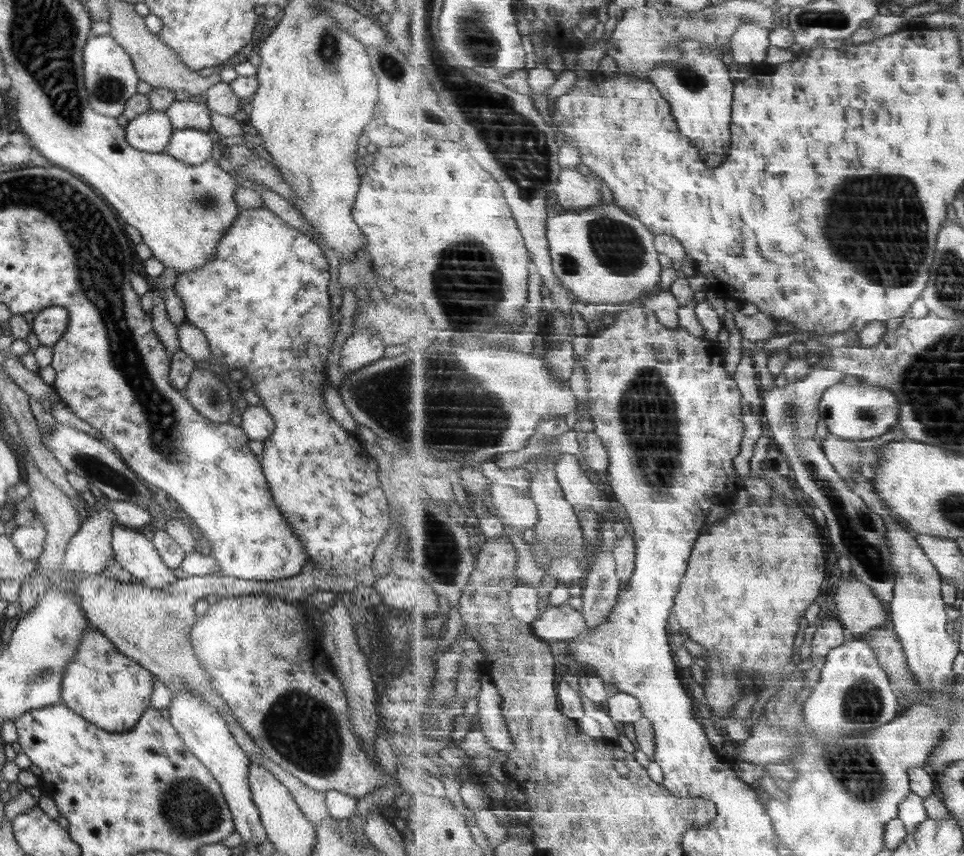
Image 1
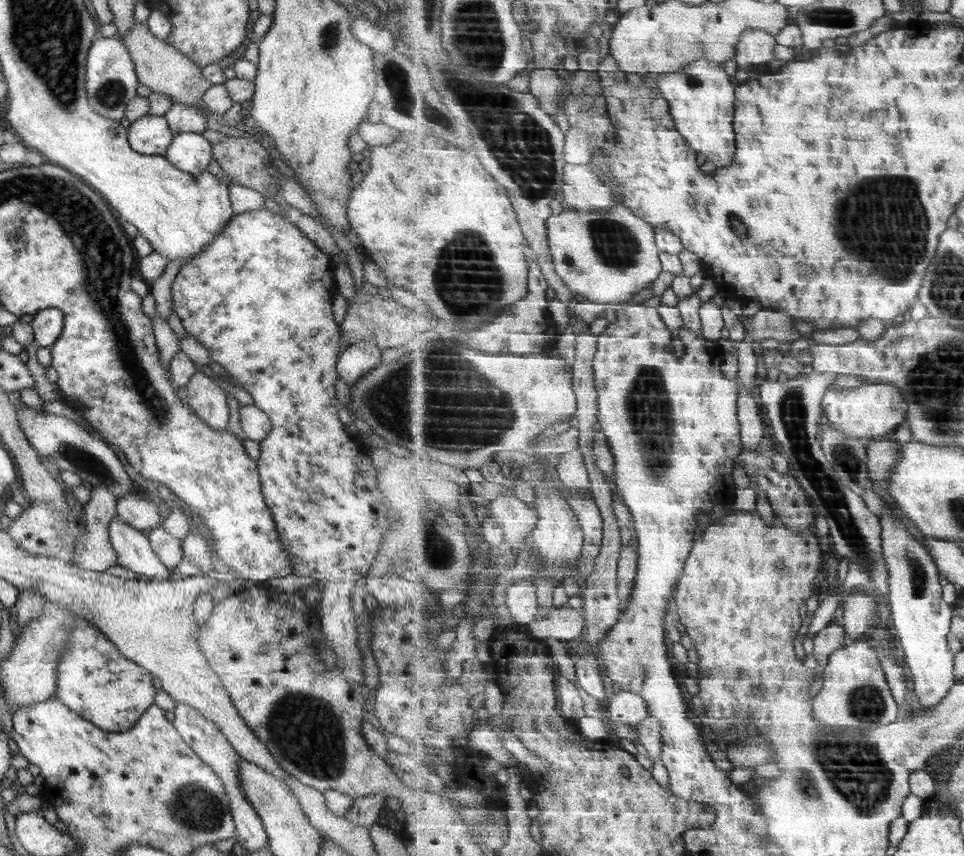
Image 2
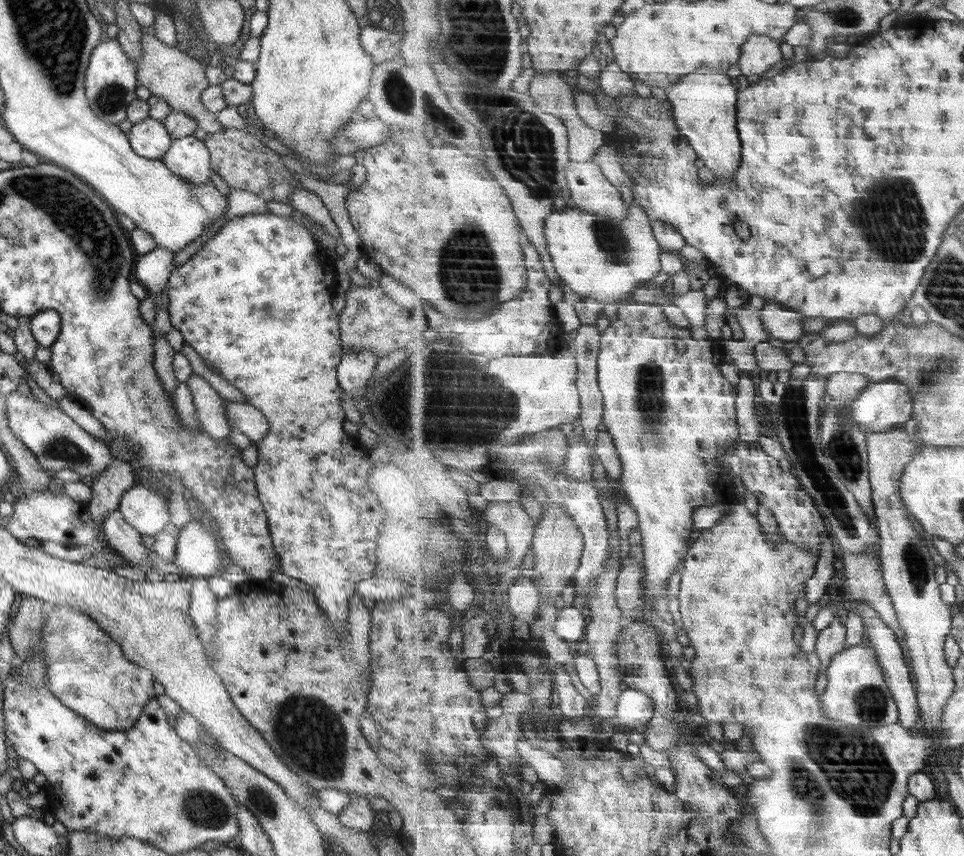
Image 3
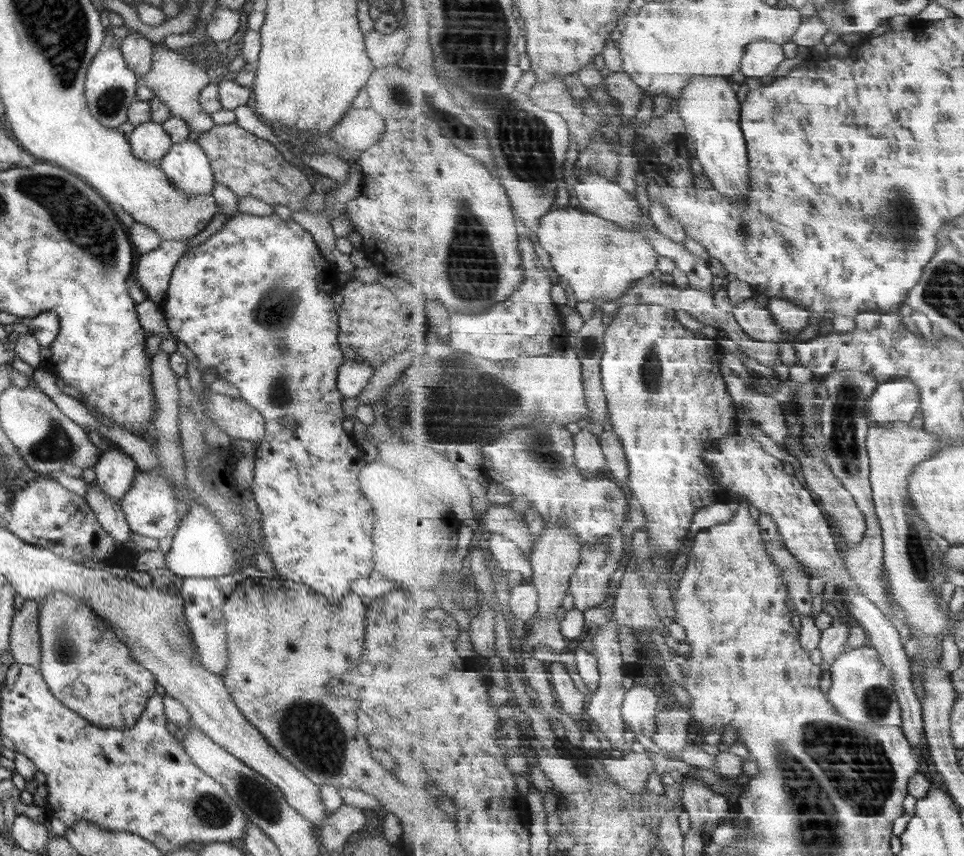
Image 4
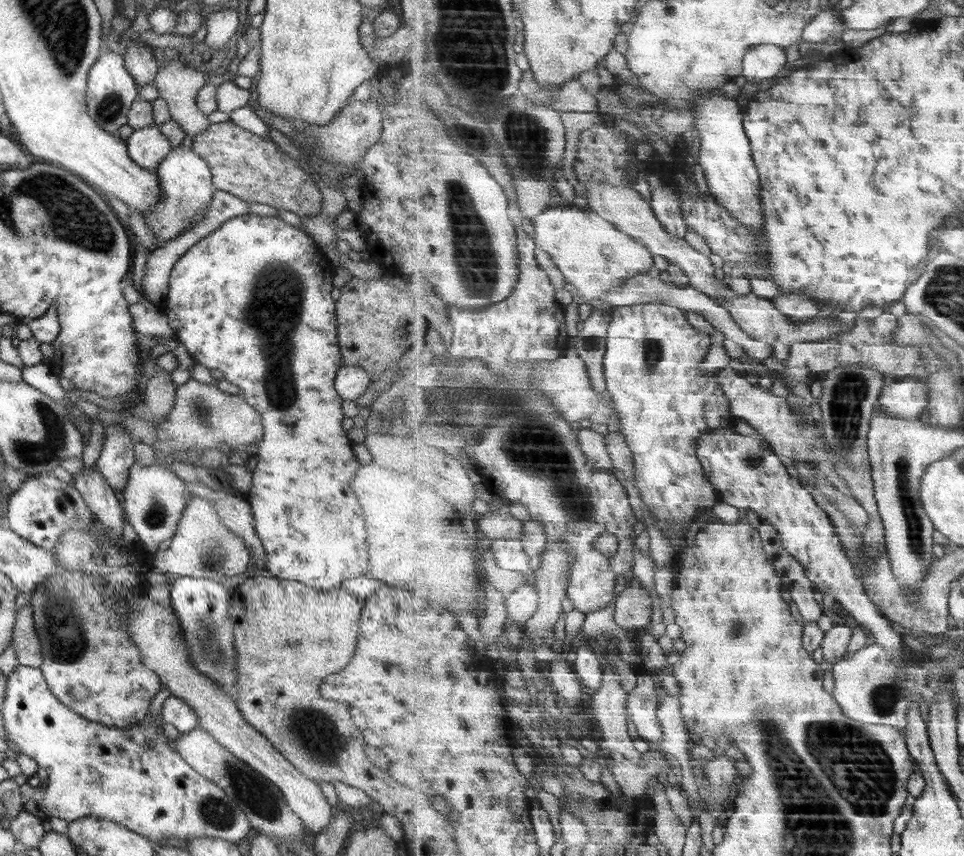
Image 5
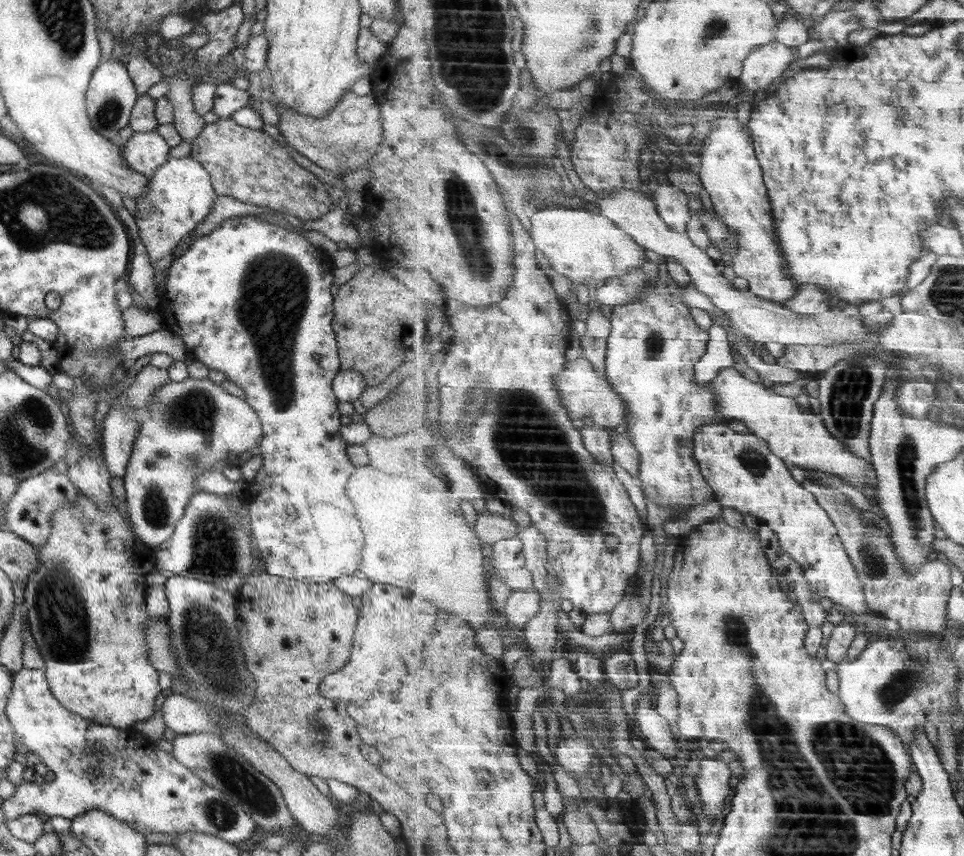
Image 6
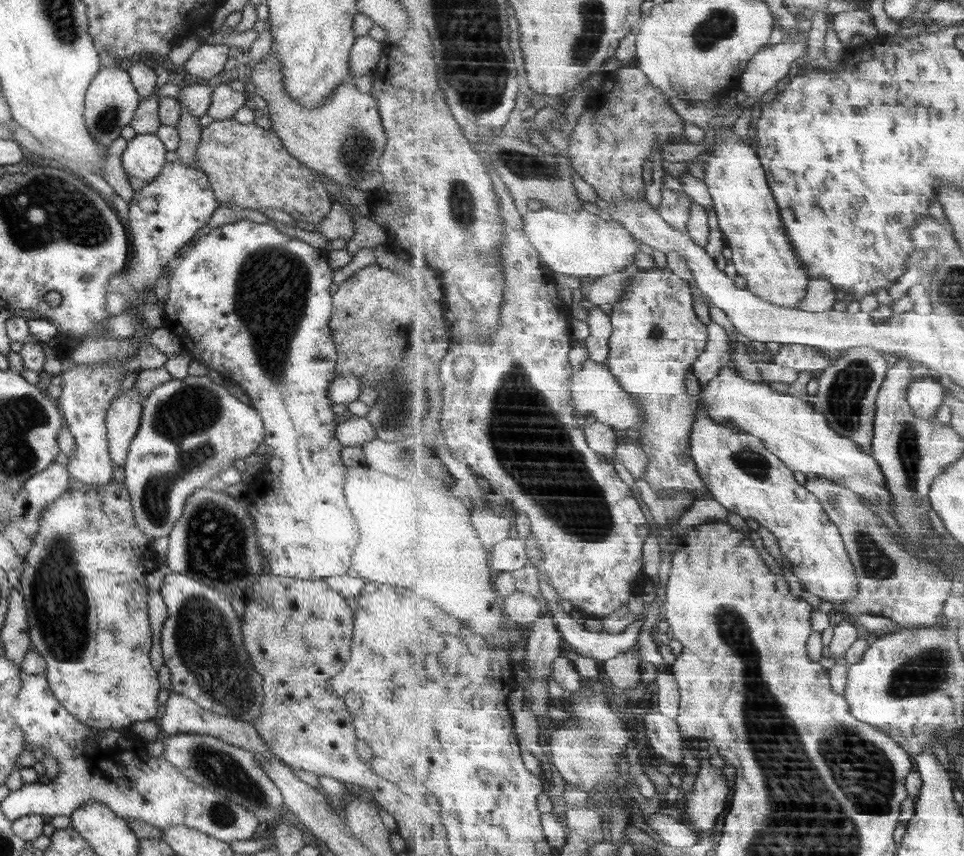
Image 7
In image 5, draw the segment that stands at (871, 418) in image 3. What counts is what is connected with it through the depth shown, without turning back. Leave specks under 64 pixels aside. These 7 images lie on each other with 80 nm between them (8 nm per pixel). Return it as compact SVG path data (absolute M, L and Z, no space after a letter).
M906 379L903 382L895 380L891 385L885 385L878 405L892 417L913 421L929 409L930 401L927 382Z

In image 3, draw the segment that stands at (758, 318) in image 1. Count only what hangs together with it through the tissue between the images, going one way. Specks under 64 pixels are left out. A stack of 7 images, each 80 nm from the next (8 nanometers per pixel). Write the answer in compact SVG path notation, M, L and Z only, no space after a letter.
M776 302L765 303L761 312L765 330L771 337L783 342L793 342L804 336L804 314Z

